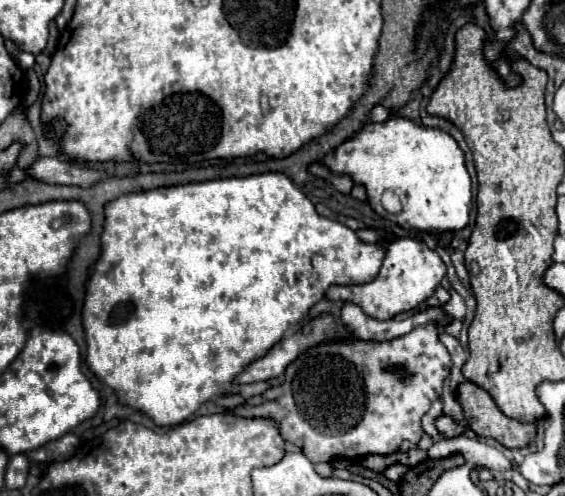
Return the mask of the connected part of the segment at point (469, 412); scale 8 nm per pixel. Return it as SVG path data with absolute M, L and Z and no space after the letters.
M463 382L459 384L457 388L457 400L463 408L463 416L465 416L465 422L467 426L477 434L477 436L483 436L483 438L495 438L497 442L501 442L505 448L525 448L527 444L533 442L535 434L537 434L537 428L535 424L523 424L523 422L517 422L513 418L507 418L499 408L497 404L493 402L493 398L483 390L479 388L477 384L473 382Z

